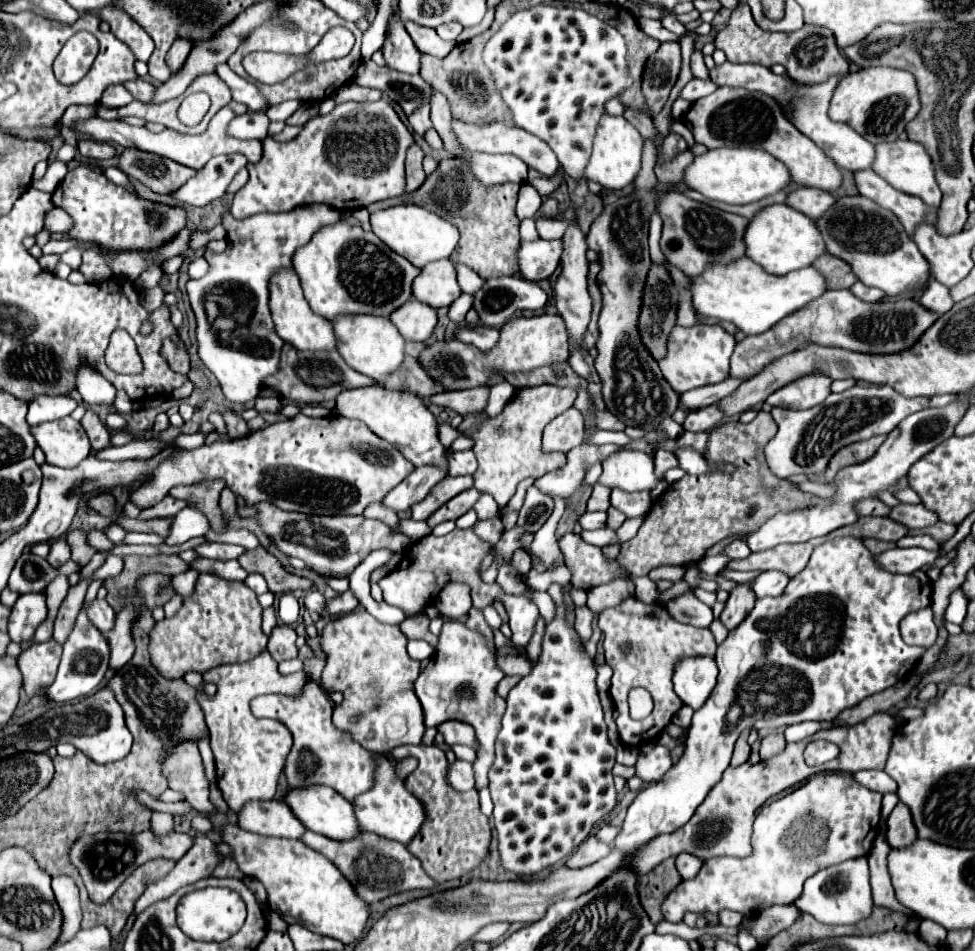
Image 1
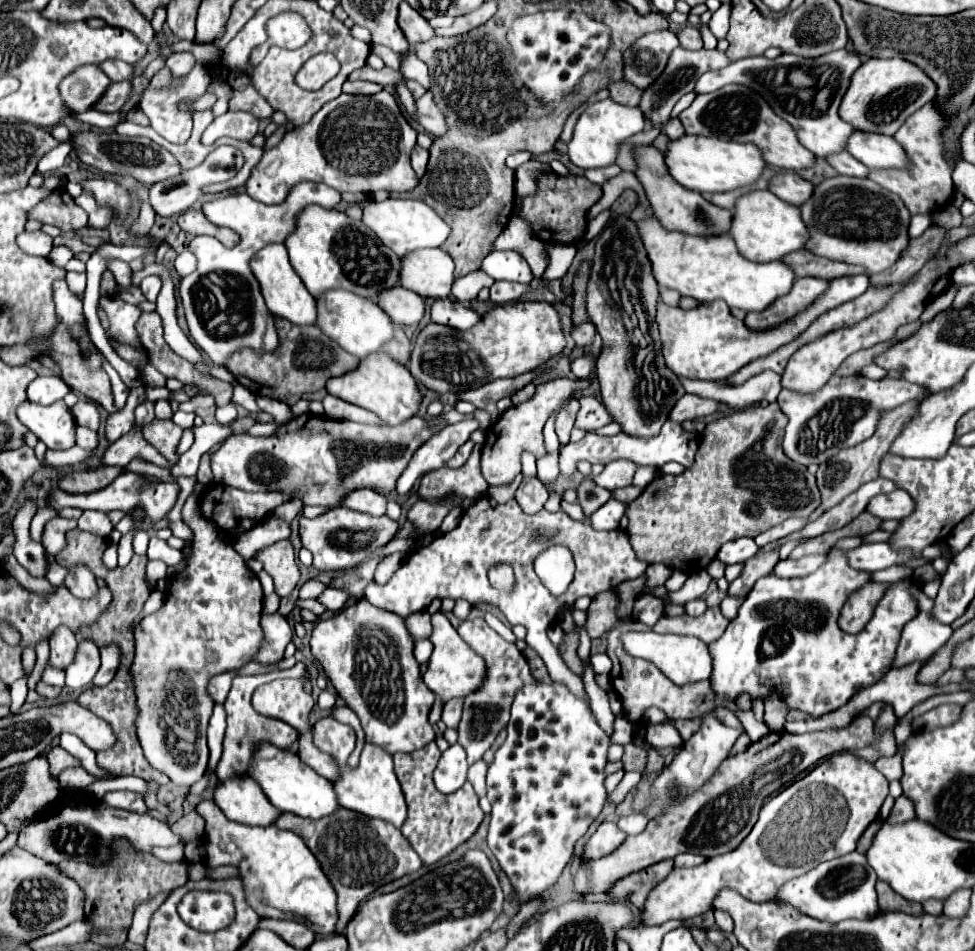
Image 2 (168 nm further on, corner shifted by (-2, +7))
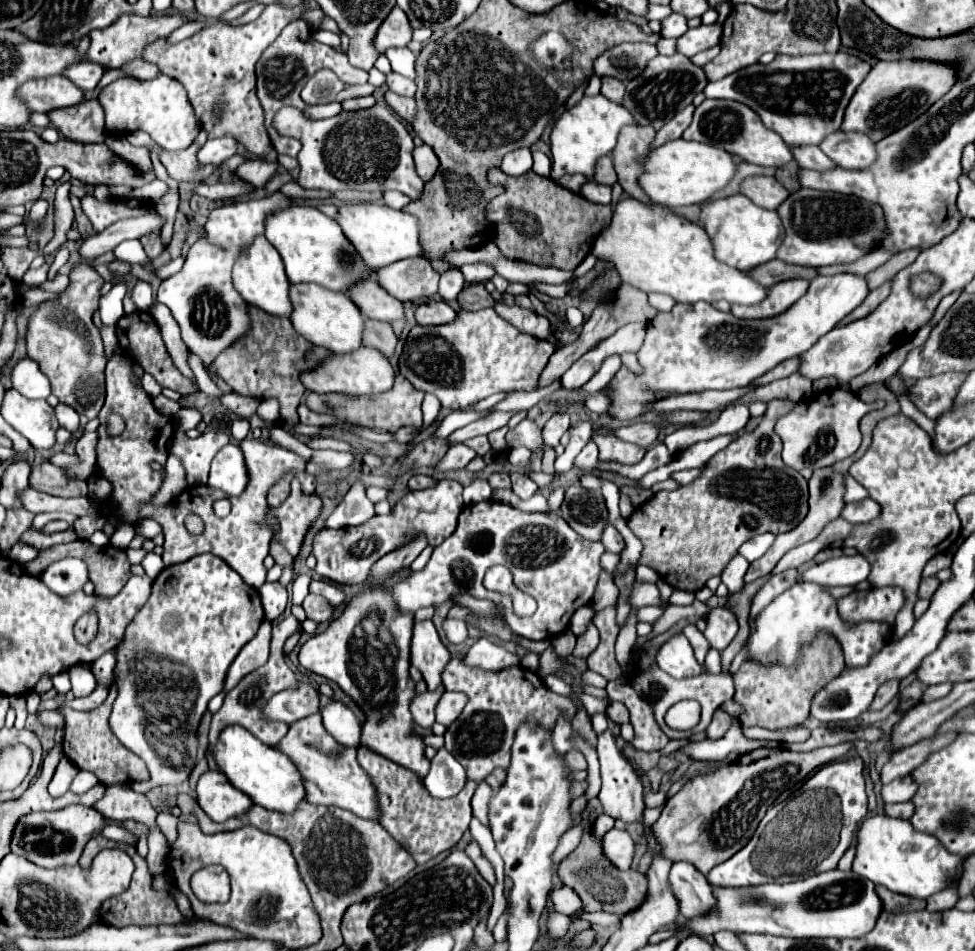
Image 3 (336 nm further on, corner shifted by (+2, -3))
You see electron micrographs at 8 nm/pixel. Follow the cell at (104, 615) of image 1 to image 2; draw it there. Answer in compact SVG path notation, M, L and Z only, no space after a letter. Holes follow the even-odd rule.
M82 563L78 565L72 565L68 567L68 575L64 579L64 585L70 589L72 595L76 597L84 597L84 599L90 599L96 595L98 591L98 585L96 585L96 579L94 579L94 573L90 573L90 569Z

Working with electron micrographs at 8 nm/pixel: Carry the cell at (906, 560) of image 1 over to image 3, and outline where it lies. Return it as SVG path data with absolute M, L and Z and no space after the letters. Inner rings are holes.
M842 555L828 559L824 563L812 565L806 569L800 577L802 581L816 581L830 587L842 587L842 585L858 585L866 581L870 575L870 563L862 555Z

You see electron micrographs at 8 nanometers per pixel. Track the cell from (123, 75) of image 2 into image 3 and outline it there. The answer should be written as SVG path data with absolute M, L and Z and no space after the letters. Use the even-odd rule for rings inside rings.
M76 63L74 67L64 71L64 75L68 79L74 79L74 83L78 83L78 87L82 87L86 91L94 89L100 83L102 73L104 73L104 67L98 67L94 63Z

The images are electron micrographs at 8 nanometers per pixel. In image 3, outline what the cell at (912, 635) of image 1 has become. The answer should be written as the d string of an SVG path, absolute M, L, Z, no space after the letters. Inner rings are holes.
M890 679L890 681L886 681L886 683L878 689L876 699L874 699L874 703L870 705L870 709L882 709L882 707L898 693L898 687L900 687L900 679Z

